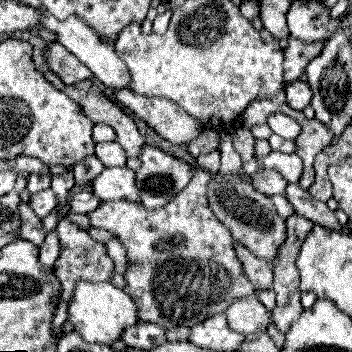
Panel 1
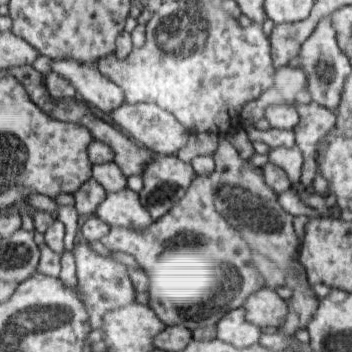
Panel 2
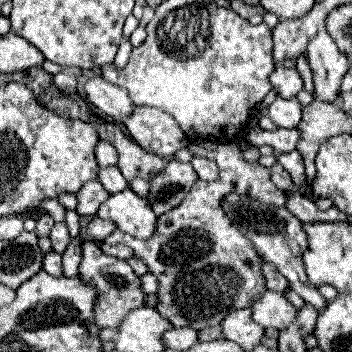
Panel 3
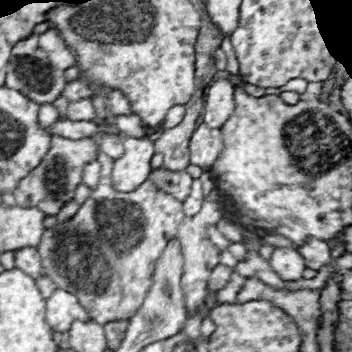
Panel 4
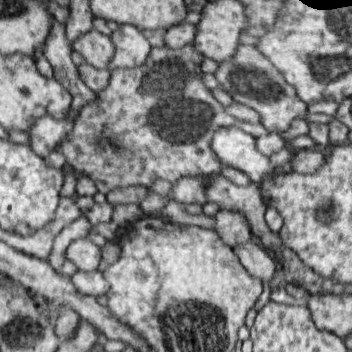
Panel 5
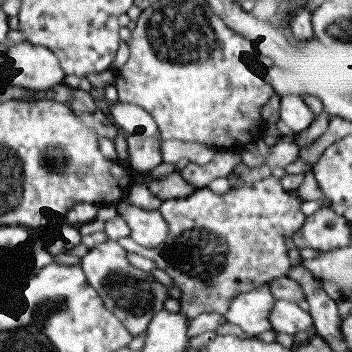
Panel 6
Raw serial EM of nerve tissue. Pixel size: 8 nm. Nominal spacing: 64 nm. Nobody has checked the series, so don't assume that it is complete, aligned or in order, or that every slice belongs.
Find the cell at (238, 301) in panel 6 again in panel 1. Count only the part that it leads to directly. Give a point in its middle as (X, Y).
(213, 334)

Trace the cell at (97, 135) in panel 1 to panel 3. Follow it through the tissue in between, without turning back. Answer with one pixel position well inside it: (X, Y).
(106, 155)

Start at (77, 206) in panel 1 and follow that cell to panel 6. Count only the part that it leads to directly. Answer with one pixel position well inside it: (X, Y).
(116, 229)

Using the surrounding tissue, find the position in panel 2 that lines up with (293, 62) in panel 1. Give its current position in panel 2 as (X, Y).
(279, 51)

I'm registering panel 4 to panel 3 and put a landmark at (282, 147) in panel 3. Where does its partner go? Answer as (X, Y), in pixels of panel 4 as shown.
(246, 264)

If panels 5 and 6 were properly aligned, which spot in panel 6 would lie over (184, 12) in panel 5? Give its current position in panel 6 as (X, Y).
(191, 350)

